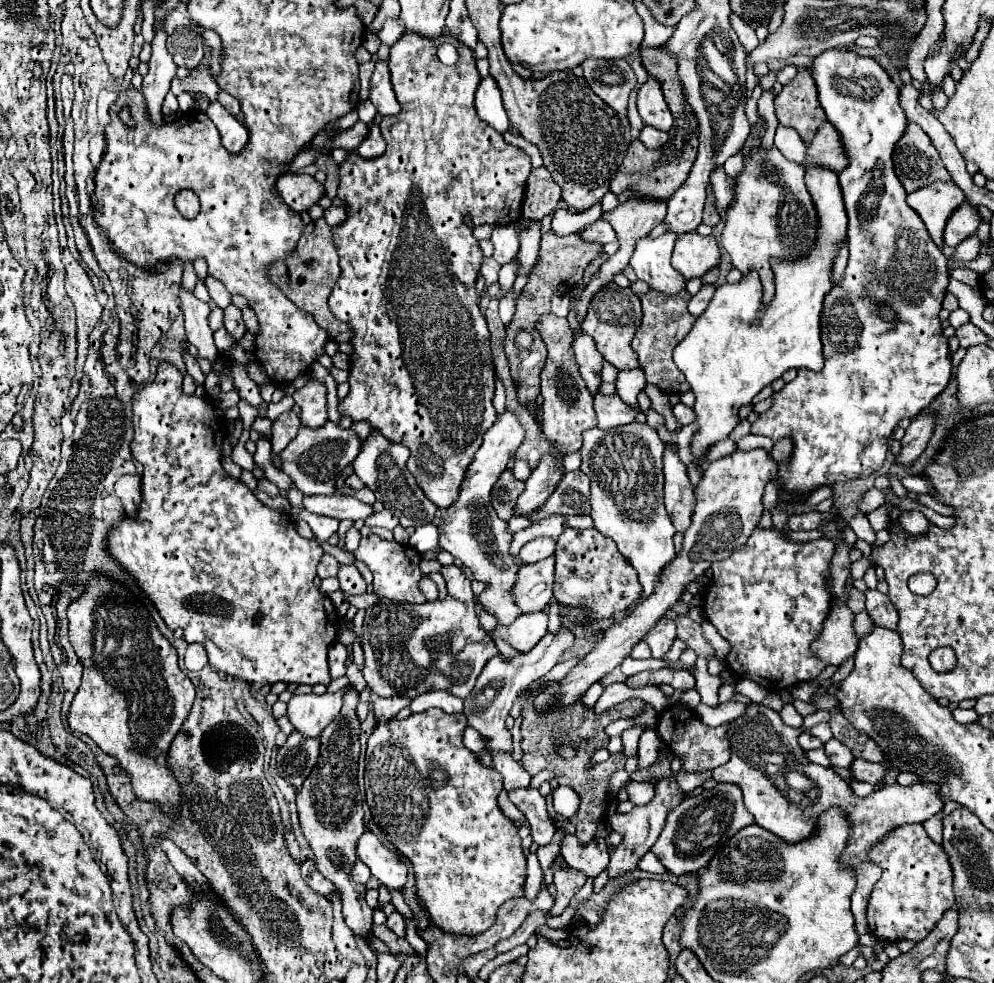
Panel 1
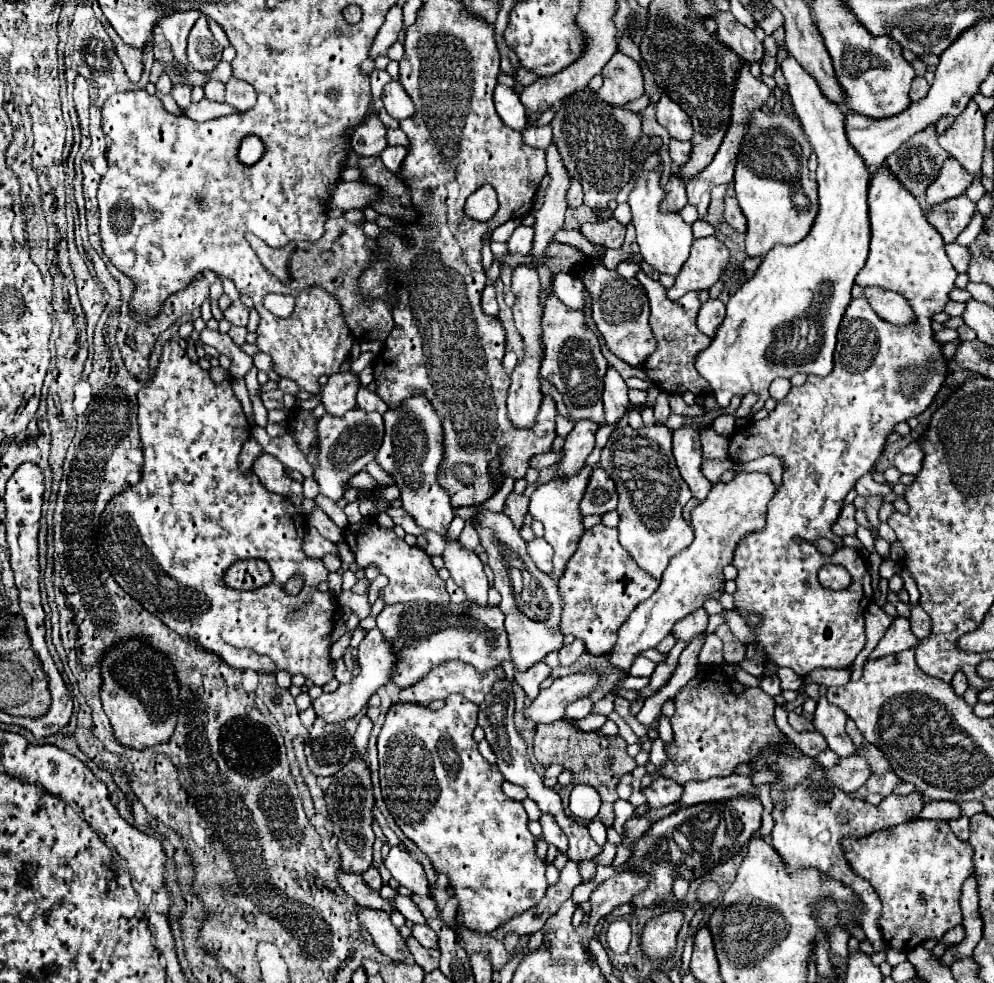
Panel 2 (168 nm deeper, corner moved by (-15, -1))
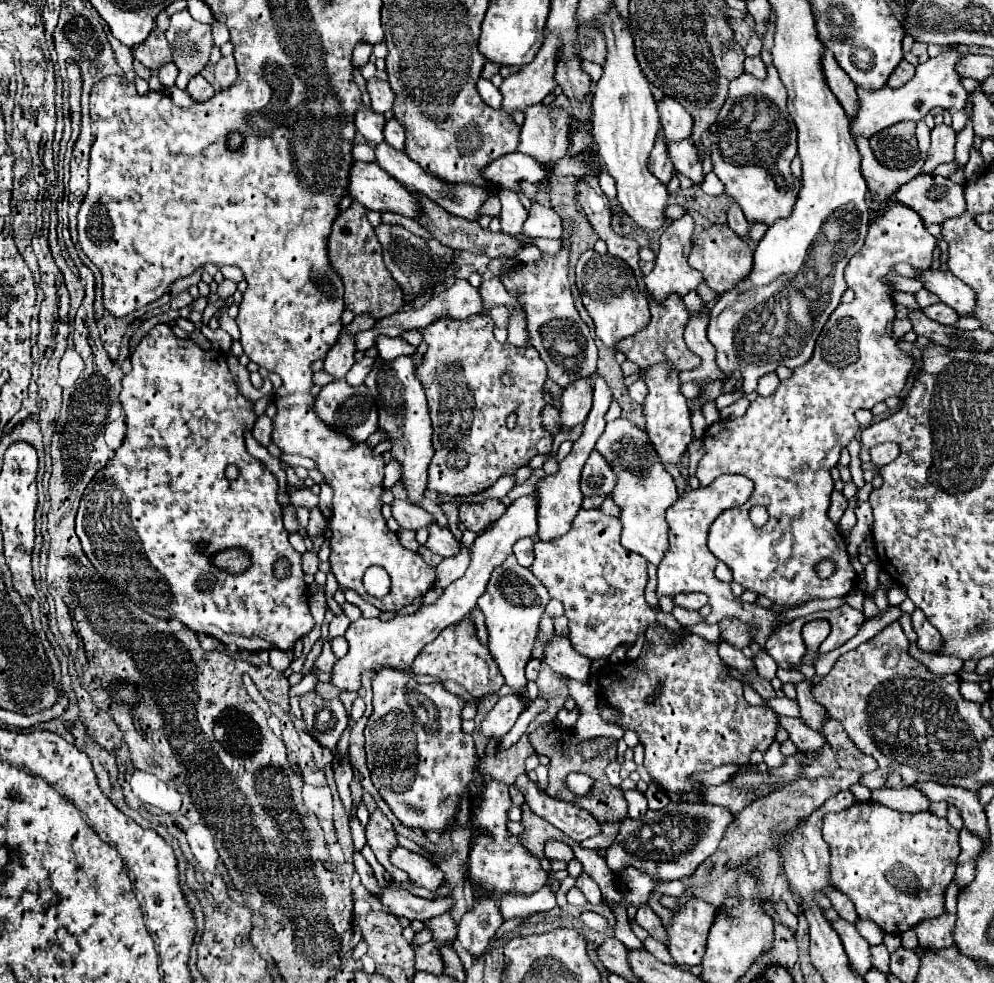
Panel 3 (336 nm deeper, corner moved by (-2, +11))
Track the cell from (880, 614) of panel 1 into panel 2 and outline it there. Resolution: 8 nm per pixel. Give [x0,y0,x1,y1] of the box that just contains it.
[910,604,930,638]

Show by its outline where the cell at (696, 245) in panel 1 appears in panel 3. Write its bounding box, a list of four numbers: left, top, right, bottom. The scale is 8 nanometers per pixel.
[645,212,703,302]

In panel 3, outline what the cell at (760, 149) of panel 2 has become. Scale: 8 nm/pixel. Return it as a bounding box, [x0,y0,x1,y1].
[709,66,801,226]

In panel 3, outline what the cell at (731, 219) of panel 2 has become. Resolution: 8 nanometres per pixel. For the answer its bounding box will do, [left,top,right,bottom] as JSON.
[727,204,751,238]

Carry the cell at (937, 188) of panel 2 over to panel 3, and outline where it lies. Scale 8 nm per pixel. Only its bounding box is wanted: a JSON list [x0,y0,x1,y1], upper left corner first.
[921,124,955,174]

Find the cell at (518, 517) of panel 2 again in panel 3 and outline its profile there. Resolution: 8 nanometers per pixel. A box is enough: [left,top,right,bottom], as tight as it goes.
[459,500,507,534]

